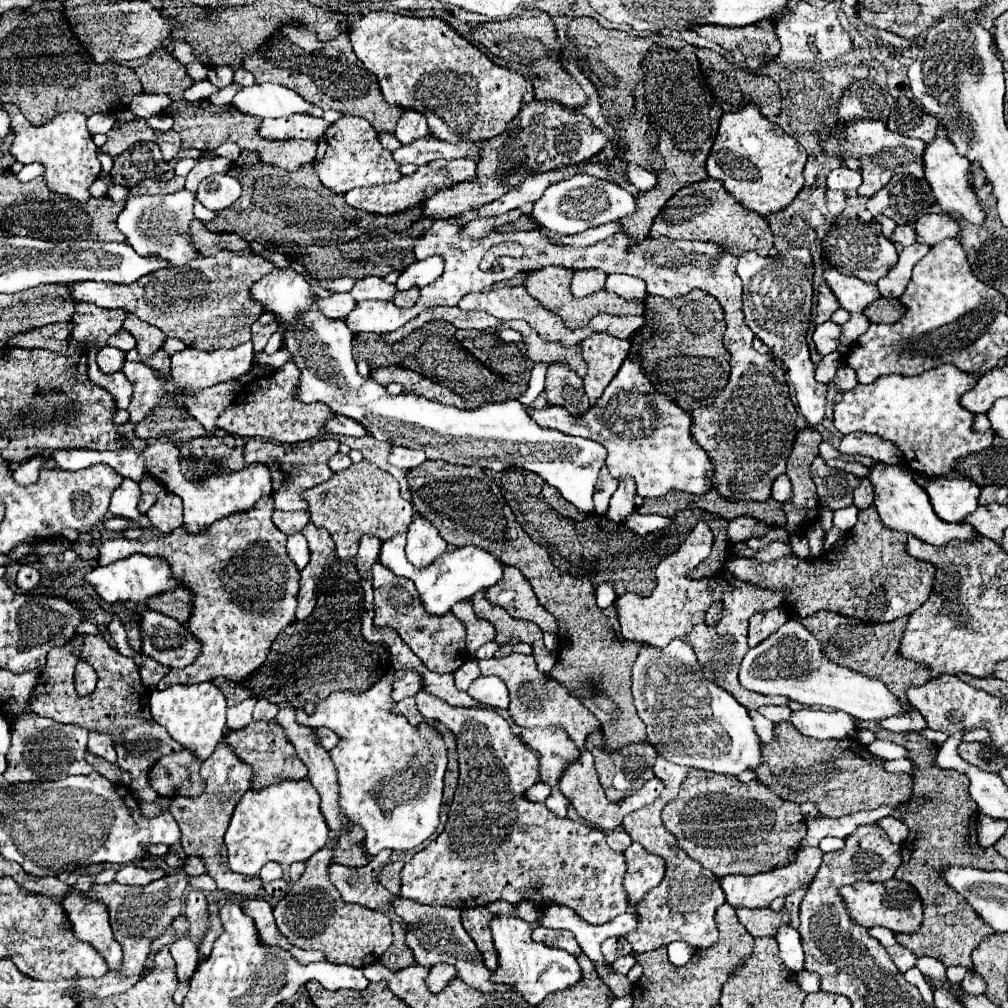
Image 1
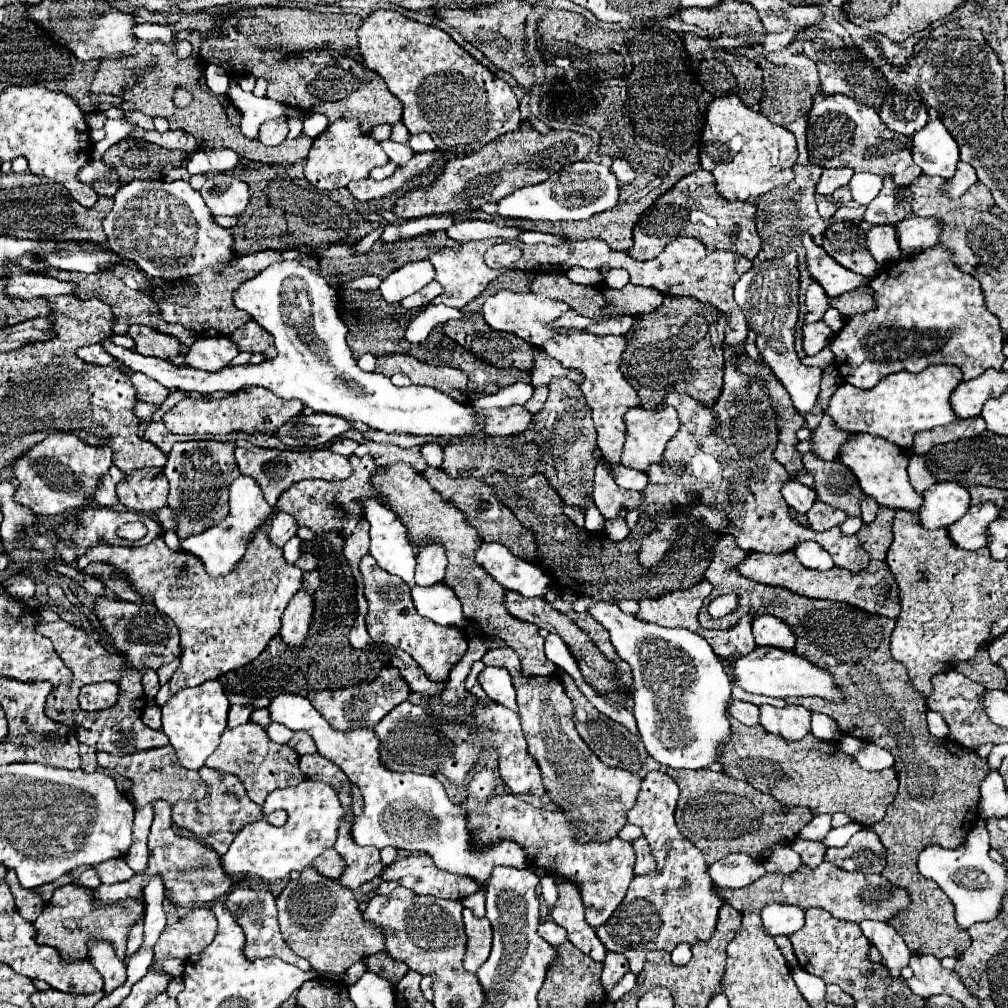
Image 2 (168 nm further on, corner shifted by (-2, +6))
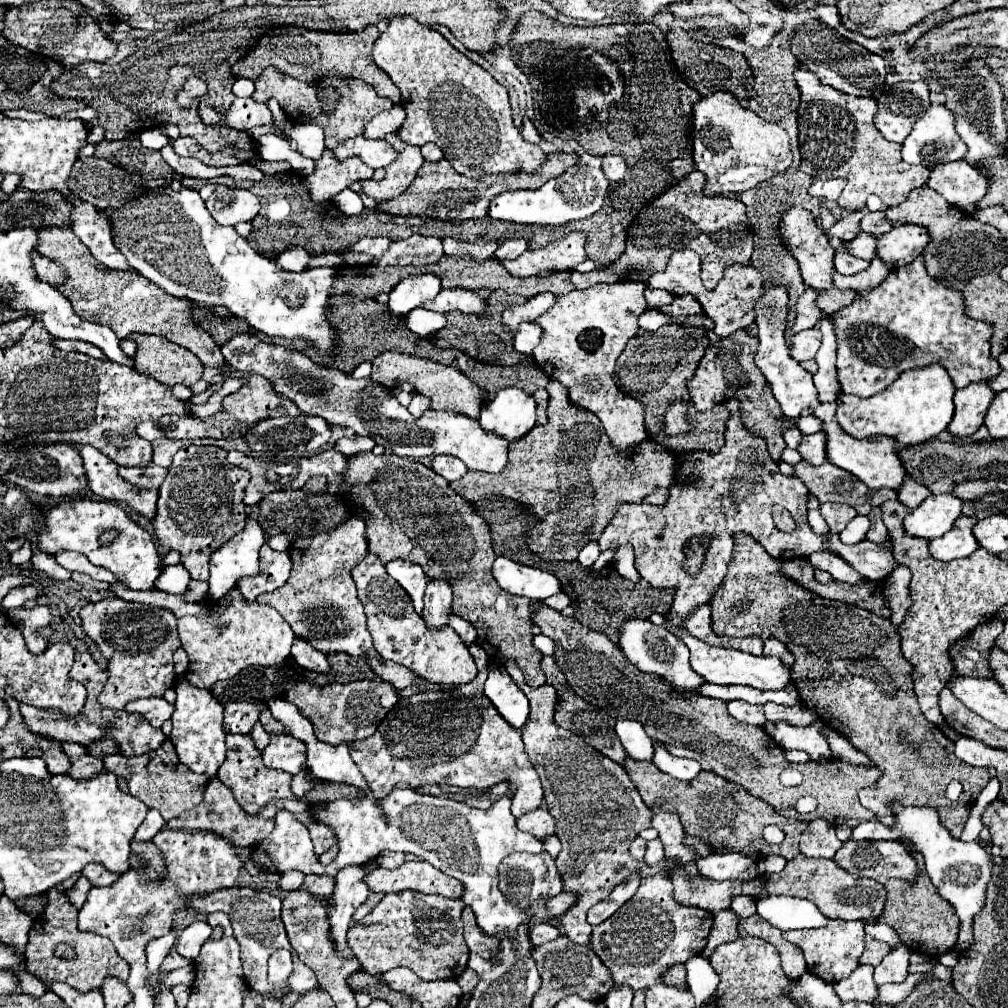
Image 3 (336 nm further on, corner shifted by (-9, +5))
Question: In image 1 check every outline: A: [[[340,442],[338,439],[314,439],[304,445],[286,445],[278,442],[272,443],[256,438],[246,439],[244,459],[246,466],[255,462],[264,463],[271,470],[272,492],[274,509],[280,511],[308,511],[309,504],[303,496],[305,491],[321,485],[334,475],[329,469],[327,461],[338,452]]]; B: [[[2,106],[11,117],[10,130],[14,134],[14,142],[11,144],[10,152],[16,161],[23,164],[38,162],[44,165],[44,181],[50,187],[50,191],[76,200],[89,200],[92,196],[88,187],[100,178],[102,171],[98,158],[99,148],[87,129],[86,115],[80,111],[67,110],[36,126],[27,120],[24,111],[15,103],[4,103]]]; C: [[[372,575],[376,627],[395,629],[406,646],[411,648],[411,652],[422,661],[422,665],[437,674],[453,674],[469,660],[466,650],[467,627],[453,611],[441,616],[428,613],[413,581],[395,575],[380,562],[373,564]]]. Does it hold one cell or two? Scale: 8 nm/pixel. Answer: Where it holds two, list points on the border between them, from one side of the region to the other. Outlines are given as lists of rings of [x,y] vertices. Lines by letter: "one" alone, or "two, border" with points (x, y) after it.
A: one
B: one
C: one

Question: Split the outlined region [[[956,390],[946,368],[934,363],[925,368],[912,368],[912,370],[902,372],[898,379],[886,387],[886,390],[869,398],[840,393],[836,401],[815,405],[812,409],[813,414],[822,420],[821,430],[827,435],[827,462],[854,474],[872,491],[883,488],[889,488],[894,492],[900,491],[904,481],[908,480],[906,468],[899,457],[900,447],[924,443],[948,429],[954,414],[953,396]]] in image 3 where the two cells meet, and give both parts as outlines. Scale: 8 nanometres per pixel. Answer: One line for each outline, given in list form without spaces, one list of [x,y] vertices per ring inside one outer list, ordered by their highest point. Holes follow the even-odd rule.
[[[929,364],[925,368],[912,368],[902,372],[886,390],[869,398],[840,393],[836,420],[846,434],[857,439],[887,436],[898,442],[899,447],[914,446],[938,436],[948,429],[954,414],[953,396],[957,388],[950,374],[941,364]]]
[[[835,401],[819,403],[812,409],[815,417],[823,422],[821,430],[826,432],[826,456],[827,462],[838,466],[854,474],[856,478],[862,480],[870,490],[877,491],[883,488],[889,488],[894,492],[900,491],[904,481],[908,480],[906,468],[899,457],[899,444],[893,438],[887,436],[873,436],[864,439],[853,438],[846,434],[845,430],[836,420],[837,403]]]

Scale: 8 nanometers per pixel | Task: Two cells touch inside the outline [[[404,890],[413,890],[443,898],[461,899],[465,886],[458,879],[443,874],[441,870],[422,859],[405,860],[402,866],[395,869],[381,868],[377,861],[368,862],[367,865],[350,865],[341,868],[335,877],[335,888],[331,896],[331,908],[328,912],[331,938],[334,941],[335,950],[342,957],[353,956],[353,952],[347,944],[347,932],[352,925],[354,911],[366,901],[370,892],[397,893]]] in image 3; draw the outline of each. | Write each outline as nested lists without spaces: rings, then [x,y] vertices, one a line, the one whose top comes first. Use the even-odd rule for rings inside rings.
[[[422,859],[404,861],[395,869],[375,868],[365,876],[370,892],[397,893],[413,890],[443,898],[461,899],[465,886]]]
[[[372,861],[367,865],[346,866],[336,874],[328,916],[335,950],[342,957],[353,956],[347,944],[347,932],[352,925],[354,911],[366,901],[370,893],[365,876],[378,867],[377,861]]]

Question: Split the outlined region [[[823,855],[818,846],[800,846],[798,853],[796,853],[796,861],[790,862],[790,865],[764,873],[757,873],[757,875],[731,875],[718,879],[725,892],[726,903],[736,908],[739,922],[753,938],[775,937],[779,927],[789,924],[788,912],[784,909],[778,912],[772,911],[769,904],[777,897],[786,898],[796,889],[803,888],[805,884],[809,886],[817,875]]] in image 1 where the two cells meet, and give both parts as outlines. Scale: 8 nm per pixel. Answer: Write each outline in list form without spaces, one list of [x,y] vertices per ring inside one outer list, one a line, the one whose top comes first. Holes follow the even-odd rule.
[[[800,846],[796,853],[796,861],[790,862],[790,865],[779,867],[757,875],[742,876],[731,875],[718,879],[719,884],[726,895],[726,903],[734,908],[746,907],[746,909],[769,908],[769,904],[777,897],[787,897],[796,889],[803,888],[805,884],[809,886],[823,860],[823,852],[818,846]]]
[[[736,908],[737,918],[753,938],[775,937],[779,927],[789,924],[789,914],[786,910],[778,912],[770,908],[746,909]]]

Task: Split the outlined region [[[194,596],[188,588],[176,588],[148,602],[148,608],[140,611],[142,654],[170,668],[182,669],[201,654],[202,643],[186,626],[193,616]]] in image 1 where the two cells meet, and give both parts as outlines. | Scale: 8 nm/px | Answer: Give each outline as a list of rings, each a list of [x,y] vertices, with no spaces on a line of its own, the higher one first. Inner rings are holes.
[[[176,588],[148,602],[148,608],[173,617],[181,624],[188,623],[193,616],[194,596],[188,588]]]
[[[151,608],[139,613],[142,654],[170,668],[182,669],[201,654],[202,643],[186,624]]]

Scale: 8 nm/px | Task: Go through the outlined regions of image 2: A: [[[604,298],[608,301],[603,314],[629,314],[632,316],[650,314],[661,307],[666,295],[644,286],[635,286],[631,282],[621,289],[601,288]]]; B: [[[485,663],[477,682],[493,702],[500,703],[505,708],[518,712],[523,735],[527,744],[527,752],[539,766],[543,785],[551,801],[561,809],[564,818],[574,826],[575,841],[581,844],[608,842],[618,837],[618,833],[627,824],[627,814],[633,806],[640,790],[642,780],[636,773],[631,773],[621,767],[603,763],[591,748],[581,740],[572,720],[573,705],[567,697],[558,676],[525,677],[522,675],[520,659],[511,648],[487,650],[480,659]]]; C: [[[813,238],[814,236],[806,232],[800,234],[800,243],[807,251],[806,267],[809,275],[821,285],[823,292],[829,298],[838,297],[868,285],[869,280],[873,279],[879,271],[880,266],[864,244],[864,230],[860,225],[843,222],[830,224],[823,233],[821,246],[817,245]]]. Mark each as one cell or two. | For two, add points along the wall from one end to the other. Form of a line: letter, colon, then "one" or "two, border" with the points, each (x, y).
A: one
B: two, border (485, 666), (500, 666), (510, 675), (515, 690), (518, 711)
C: two, border (819, 246), (843, 267), (862, 275), (868, 281)

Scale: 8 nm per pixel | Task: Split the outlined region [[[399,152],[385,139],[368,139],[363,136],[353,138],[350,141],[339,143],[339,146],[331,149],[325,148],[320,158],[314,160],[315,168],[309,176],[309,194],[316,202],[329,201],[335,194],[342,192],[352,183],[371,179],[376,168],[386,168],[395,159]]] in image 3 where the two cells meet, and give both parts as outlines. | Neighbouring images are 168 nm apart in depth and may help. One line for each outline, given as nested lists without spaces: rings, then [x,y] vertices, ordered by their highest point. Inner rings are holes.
[[[363,136],[353,138],[350,141],[339,143],[339,146],[332,149],[335,158],[345,161],[345,158],[360,157],[367,166],[386,168],[395,159],[398,159],[399,152],[385,139],[368,139]]]
[[[325,148],[320,158],[314,160],[315,168],[309,176],[309,194],[316,202],[329,201],[352,183],[371,179],[374,169],[367,166],[360,157],[339,161],[331,149]]]

